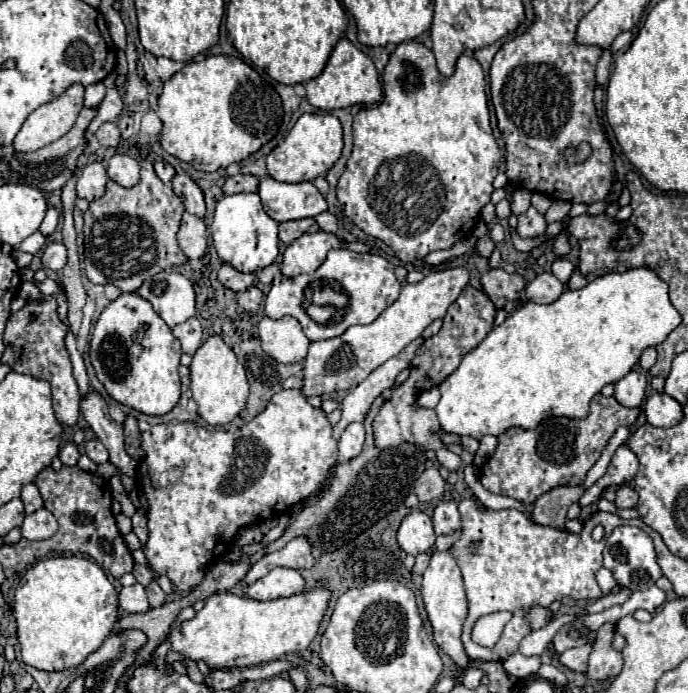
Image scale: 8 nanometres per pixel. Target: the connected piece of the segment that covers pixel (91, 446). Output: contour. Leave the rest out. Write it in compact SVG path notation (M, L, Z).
M99 439L89 441L89 443L85 445L85 453L87 453L89 459L95 461L95 463L105 463L105 461L109 459L109 453L107 453L105 445L103 445Z

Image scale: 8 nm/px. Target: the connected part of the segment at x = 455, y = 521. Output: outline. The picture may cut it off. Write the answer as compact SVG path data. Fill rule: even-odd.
M439 501L433 511L435 535L451 535L461 527L461 517L455 501Z

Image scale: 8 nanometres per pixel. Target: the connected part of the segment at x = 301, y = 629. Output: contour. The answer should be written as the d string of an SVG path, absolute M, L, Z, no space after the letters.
M323 585L303 595L257 601L232 593L211 595L193 619L177 623L171 633L171 649L183 657L183 665L189 661L205 661L211 669L235 669L275 661L287 653L303 651L315 639L319 623L329 603L329 589Z

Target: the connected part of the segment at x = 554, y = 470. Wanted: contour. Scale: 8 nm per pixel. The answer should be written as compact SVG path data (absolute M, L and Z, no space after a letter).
M597 393L591 399L587 419L551 417L533 431L513 427L499 435L497 451L481 467L481 485L495 495L513 497L521 503L535 503L537 497L555 487L583 485L587 471L597 463L617 427L635 423L639 413L639 407L629 409L623 407L615 397L603 397Z

